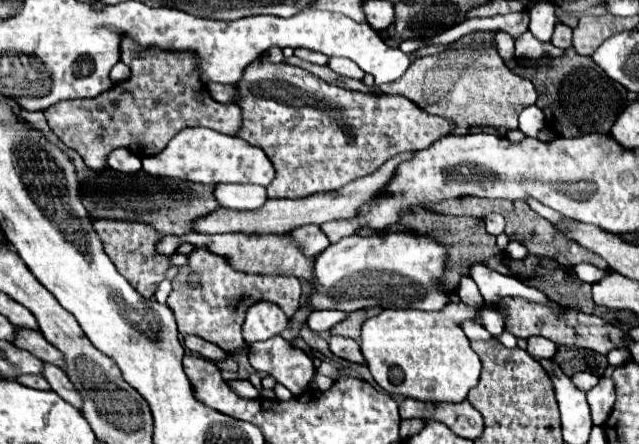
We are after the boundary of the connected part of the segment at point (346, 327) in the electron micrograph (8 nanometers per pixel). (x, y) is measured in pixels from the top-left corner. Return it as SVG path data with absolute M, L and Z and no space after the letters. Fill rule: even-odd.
M371 307L371 309L359 309L355 313L349 313L341 323L337 323L331 329L331 335L343 335L343 337L351 337L351 339L359 339L359 331L361 325L367 317L381 313L381 307Z

